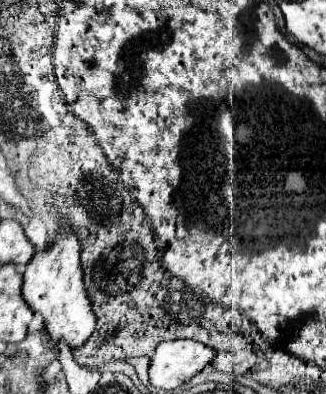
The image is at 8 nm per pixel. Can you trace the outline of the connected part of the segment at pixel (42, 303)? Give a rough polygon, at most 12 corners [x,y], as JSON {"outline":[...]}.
{"outline":[[64,232],[30,260],[22,298],[50,342],[76,350],[96,314],[80,242]]}

